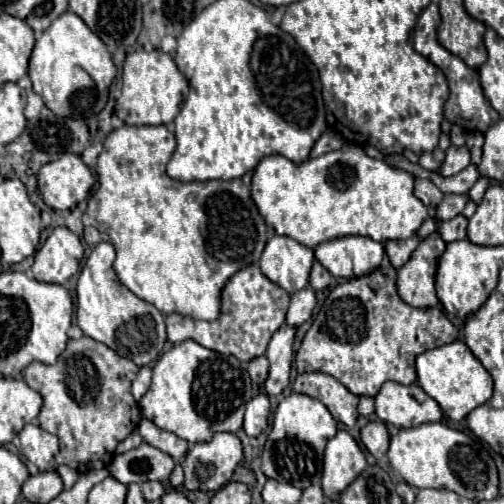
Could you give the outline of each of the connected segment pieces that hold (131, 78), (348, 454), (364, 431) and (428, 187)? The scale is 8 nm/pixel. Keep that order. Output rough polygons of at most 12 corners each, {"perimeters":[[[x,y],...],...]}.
{"perimeters":[[[158,49],[132,51],[116,115],[166,125],[180,113],[186,77]],[[338,431],[326,445],[322,489],[336,499],[366,467]],[[382,421],[360,429],[360,439],[376,459],[388,451],[390,433]],[[414,177],[414,195],[438,205],[442,193],[430,179]]]}

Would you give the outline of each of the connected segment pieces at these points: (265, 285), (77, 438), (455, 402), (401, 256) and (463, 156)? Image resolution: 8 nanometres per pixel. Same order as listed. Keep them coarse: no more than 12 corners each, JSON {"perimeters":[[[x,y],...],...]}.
{"perimeters":[[[258,265],[222,289],[216,321],[168,315],[172,343],[264,355],[290,295]],[[90,337],[24,381],[58,465],[112,461],[140,421],[138,367]],[[464,341],[416,357],[418,385],[452,421],[492,397]],[[416,235],[386,241],[390,263],[400,269],[418,247]],[[448,147],[442,175],[456,175],[470,165],[470,149]]]}

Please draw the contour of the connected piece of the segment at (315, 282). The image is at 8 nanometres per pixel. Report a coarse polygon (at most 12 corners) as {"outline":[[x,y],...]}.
{"outline":[[318,261],[310,271],[310,287],[320,291],[332,283],[332,275]]}

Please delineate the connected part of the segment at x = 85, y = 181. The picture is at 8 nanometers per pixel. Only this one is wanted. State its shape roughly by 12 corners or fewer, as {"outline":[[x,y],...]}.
{"outline":[[74,153],[42,165],[38,189],[58,211],[90,195],[92,171]]}

